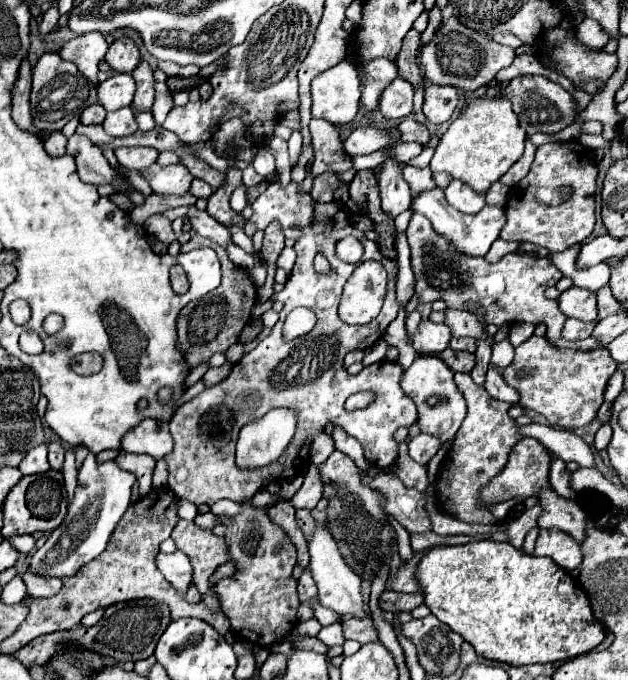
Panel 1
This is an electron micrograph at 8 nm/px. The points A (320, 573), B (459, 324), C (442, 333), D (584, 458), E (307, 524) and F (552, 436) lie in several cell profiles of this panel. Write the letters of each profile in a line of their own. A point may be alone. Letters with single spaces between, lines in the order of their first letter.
A
B
C
D F
E

